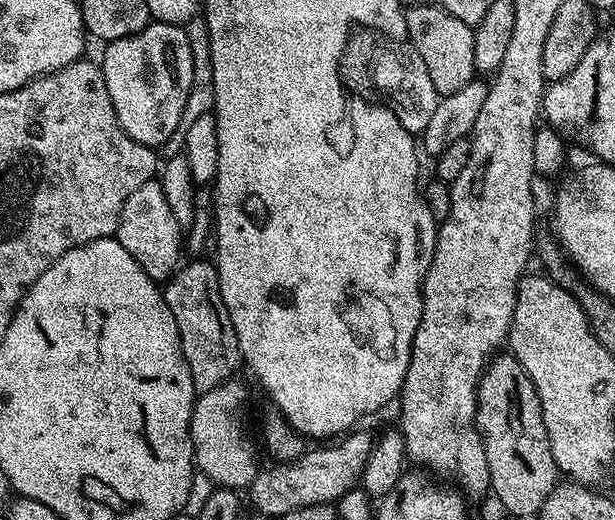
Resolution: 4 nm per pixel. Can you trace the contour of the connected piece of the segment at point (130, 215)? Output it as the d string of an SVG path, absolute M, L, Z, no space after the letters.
M155 179L144 183L144 187L136 187L136 191L132 191L132 195L128 195L128 203L124 203L120 215L116 240L122 244L124 251L128 251L128 255L132 255L132 259L136 259L138 266L155 283L165 283L174 276L174 272L180 268L180 262L183 260L184 226L178 222L176 215L172 215L172 207L168 207L168 199L164 199L161 180Z

